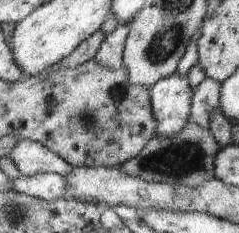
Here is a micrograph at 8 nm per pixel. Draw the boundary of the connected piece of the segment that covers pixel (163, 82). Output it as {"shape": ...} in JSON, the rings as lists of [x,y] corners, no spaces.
{"shape":[[[178,72],[161,79],[151,89],[151,101],[159,121],[156,137],[173,138],[185,130],[191,121],[194,98],[195,89],[189,77]]]}

